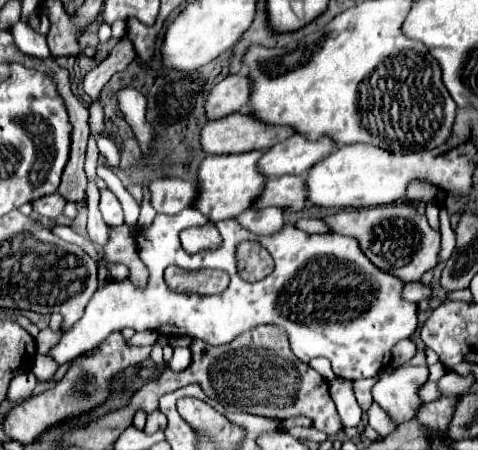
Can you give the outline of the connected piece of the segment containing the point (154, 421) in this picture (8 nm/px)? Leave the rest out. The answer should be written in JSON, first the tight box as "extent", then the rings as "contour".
{"extent":[143,410,167,434],"contour":[[[155,410],[155,412],[151,412],[151,414],[147,416],[147,424],[145,424],[143,432],[155,434],[155,432],[165,430],[165,428],[167,428],[167,418],[165,418],[165,414],[159,412],[159,410]]]}

